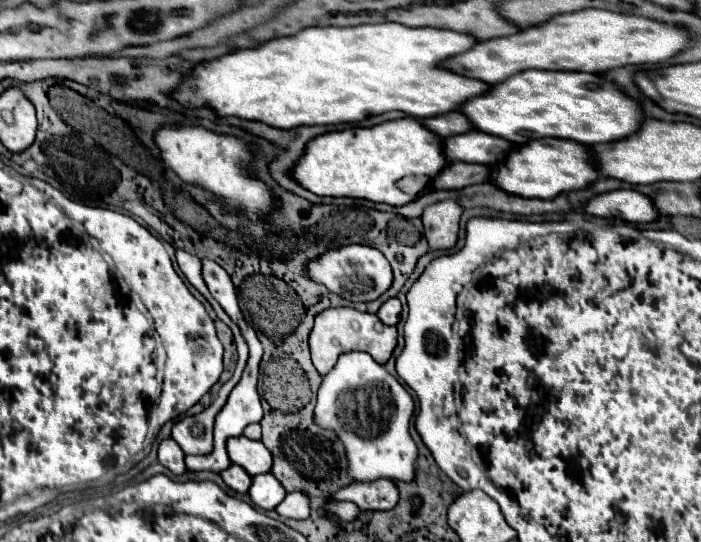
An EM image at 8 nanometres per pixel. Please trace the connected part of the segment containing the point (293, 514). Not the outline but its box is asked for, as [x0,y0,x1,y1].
[276,492,310,520]

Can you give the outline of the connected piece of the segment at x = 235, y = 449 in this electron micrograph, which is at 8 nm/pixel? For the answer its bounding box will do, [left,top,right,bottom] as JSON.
[228,436,272,476]

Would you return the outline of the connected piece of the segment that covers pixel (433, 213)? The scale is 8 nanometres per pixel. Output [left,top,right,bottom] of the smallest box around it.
[422,200,462,250]

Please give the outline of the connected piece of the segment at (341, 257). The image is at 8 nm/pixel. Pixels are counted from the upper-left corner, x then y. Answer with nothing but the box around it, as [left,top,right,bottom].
[308,244,394,302]

